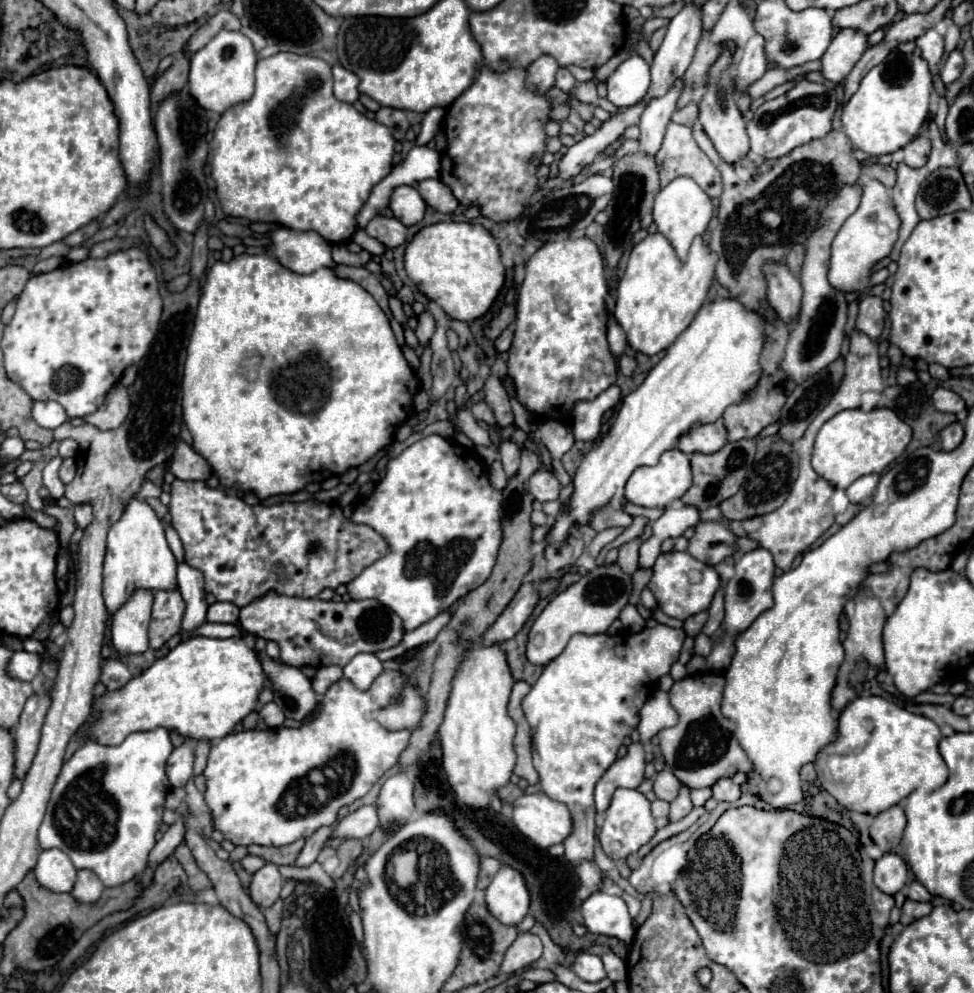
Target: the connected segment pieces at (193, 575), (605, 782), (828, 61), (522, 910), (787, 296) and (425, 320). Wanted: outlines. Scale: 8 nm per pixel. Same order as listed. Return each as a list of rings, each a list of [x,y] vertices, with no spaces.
[[[188,562],[178,564],[178,590],[186,602],[186,612],[182,620],[182,638],[190,638],[190,632],[206,622],[206,592],[204,574],[192,568]]]
[[[632,742],[628,746],[626,756],[618,758],[598,780],[596,784],[596,810],[604,812],[610,806],[614,788],[638,788],[640,782],[644,780],[644,744],[642,742]]]
[[[852,28],[840,30],[820,60],[822,74],[832,82],[844,80],[866,50],[868,50],[866,32],[852,30]]]
[[[502,866],[486,888],[488,912],[506,926],[518,926],[528,914],[530,894],[522,874],[510,866]]]
[[[786,264],[766,266],[768,280],[768,302],[786,326],[796,324],[802,306],[802,284],[786,268]]]
[[[424,308],[424,312],[418,316],[418,326],[416,326],[416,336],[422,346],[428,344],[428,340],[434,334],[434,318],[430,314],[430,308]]]

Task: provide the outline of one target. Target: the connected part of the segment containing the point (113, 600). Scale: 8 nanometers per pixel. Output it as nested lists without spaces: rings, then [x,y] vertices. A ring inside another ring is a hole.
[[[132,498],[124,508],[122,518],[114,522],[108,532],[108,548],[104,560],[104,602],[108,614],[114,614],[118,608],[122,608],[138,588],[150,592],[174,590],[176,564],[178,562],[168,548],[162,522],[146,502]]]

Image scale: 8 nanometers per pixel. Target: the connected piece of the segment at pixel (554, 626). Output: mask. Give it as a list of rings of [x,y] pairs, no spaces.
[[[618,564],[612,566],[598,566],[586,576],[580,578],[580,582],[572,584],[568,590],[558,594],[534,620],[530,634],[528,634],[528,646],[526,646],[526,658],[536,666],[546,666],[556,656],[562,654],[568,640],[574,634],[586,634],[596,636],[608,630],[608,626],[618,618],[620,610],[628,604],[628,596],[632,590],[632,580],[628,574],[624,574]]]

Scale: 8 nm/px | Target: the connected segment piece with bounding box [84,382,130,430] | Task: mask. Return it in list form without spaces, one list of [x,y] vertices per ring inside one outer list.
[[[118,382],[106,396],[106,402],[94,414],[84,416],[84,422],[100,430],[116,430],[118,426],[122,426],[128,412],[130,412],[130,394]]]

